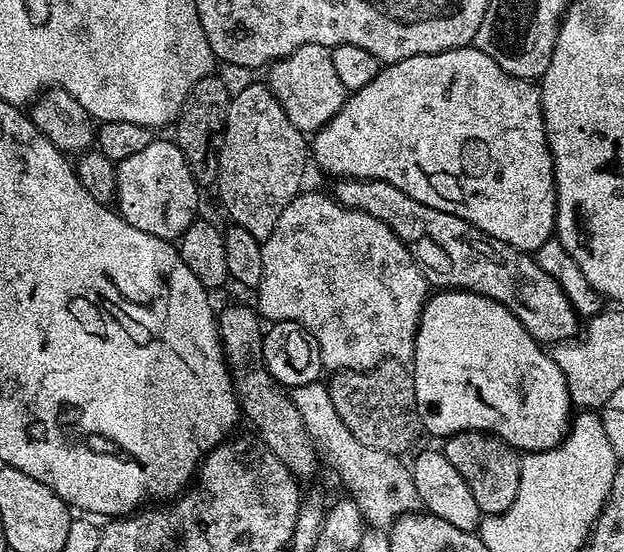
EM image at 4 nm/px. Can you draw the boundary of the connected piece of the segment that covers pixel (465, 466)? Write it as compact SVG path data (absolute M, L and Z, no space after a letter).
M468 430L448 437L441 450L464 478L482 515L496 516L513 504L520 486L521 458L516 449L490 433Z

